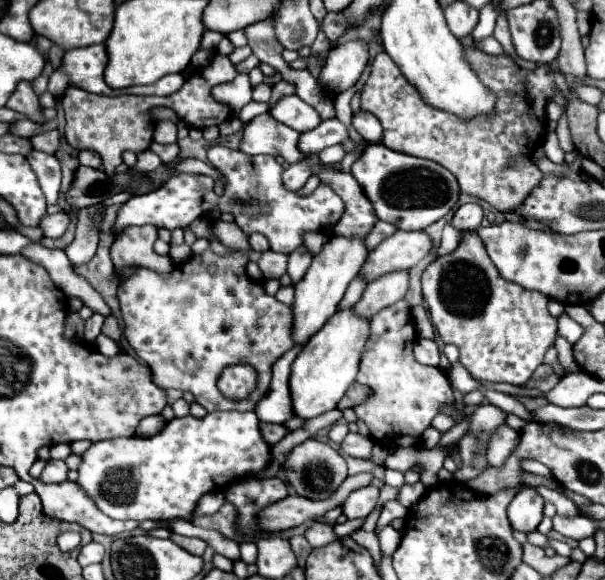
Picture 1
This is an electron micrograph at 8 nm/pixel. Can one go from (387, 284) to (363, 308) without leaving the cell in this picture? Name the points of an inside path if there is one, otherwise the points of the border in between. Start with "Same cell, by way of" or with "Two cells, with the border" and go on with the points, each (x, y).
Same cell, by way of (373, 293)

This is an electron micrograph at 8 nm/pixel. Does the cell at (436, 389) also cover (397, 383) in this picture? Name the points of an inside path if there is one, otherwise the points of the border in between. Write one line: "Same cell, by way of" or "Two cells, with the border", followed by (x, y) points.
Same cell, by way of (417, 387)

